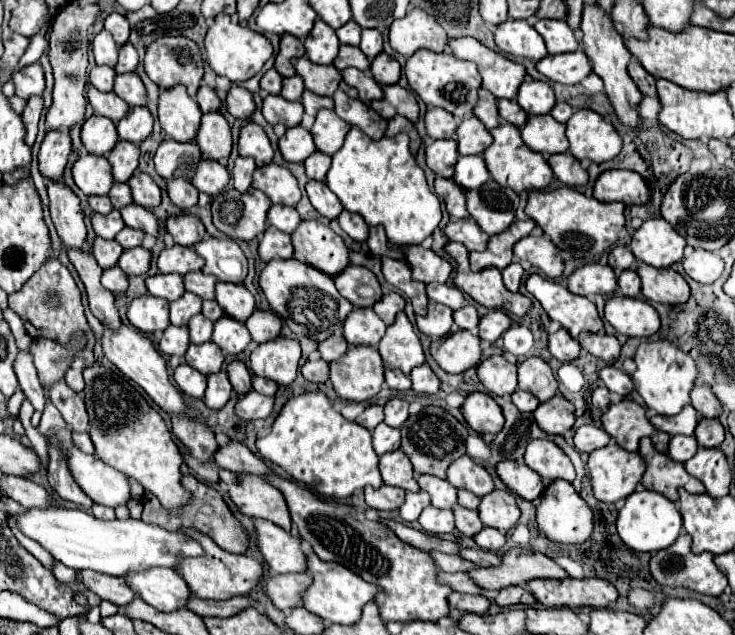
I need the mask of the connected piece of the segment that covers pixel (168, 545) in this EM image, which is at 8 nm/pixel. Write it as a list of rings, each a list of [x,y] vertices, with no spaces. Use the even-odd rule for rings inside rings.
[[[31,508],[23,514],[13,514],[19,530],[39,542],[51,556],[73,570],[93,570],[109,576],[123,576],[133,570],[147,570],[153,566],[175,568],[177,554],[201,556],[203,548],[179,534],[163,530],[141,520],[99,520],[79,508]]]

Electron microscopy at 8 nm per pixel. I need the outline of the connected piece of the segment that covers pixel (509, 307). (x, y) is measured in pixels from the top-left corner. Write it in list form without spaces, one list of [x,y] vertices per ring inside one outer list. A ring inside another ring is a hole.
[[[449,242],[445,250],[455,258],[457,262],[457,274],[453,278],[453,284],[469,294],[475,302],[487,306],[487,308],[497,308],[515,316],[525,316],[533,302],[523,296],[523,294],[513,294],[505,288],[501,280],[501,272],[497,268],[487,268],[481,272],[471,272],[469,270],[469,252],[461,242]]]

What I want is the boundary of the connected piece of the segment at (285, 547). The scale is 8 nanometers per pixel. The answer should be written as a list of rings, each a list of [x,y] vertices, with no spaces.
[[[255,520],[255,534],[257,548],[273,574],[305,570],[305,554],[301,550],[301,542],[289,532],[281,530],[269,520]]]

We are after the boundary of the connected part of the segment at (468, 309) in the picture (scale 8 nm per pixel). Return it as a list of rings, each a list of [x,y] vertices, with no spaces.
[[[463,306],[463,308],[459,308],[455,314],[453,314],[453,318],[455,318],[455,324],[461,328],[461,330],[475,330],[477,328],[477,324],[479,324],[479,316],[477,316],[477,310],[475,310],[475,306]]]

